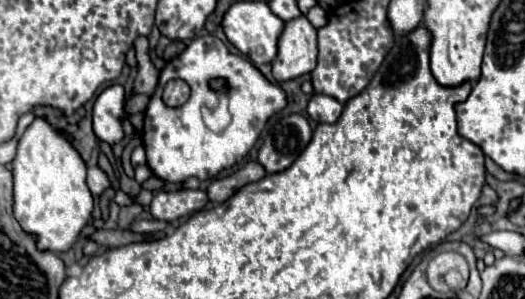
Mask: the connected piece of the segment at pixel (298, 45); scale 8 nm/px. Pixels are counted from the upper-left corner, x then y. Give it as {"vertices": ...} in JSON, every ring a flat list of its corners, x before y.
{"vertices":[[301,16,287,22,279,38,279,52,273,60,273,78,277,82,293,80,313,72,317,66,317,30]]}

